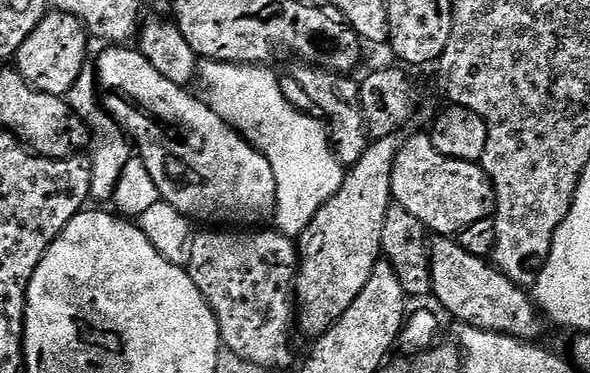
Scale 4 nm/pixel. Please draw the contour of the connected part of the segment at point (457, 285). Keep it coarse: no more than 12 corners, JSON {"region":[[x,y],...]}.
{"region":[[452,237],[432,295],[461,324],[535,340],[533,296]]}

